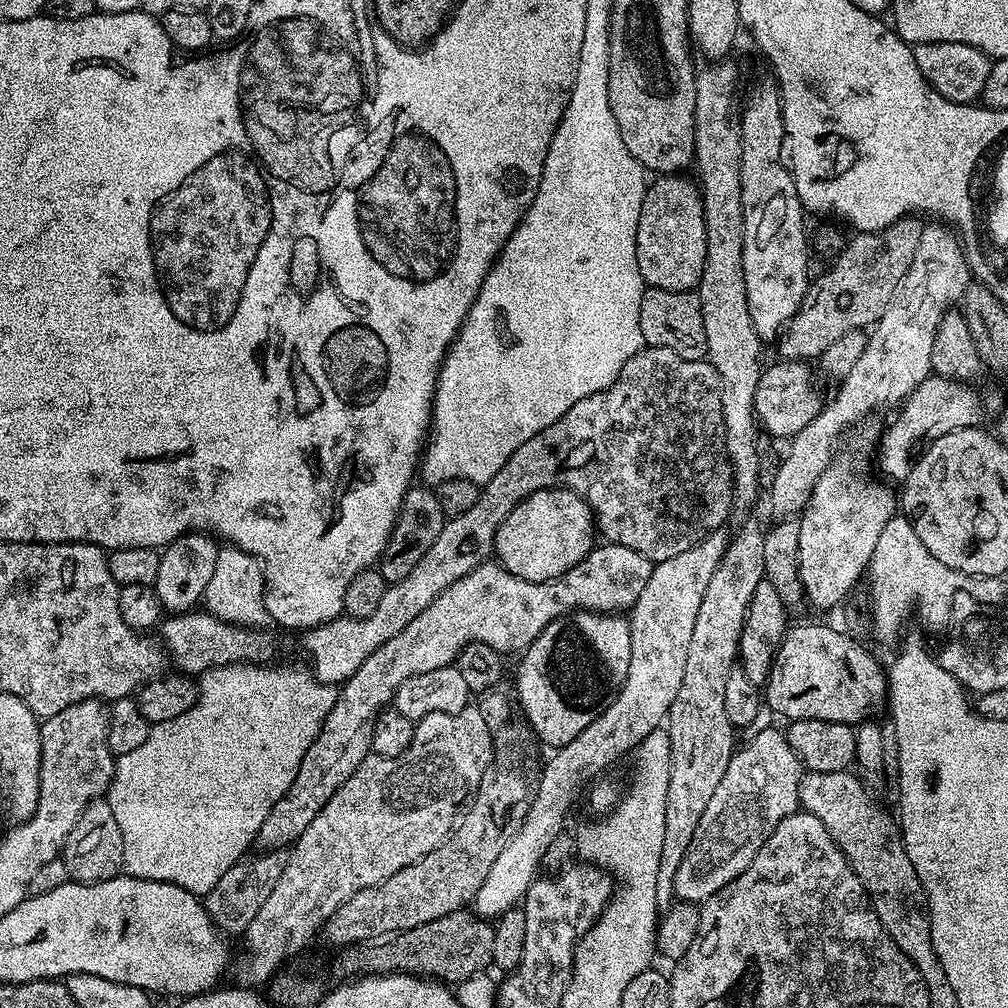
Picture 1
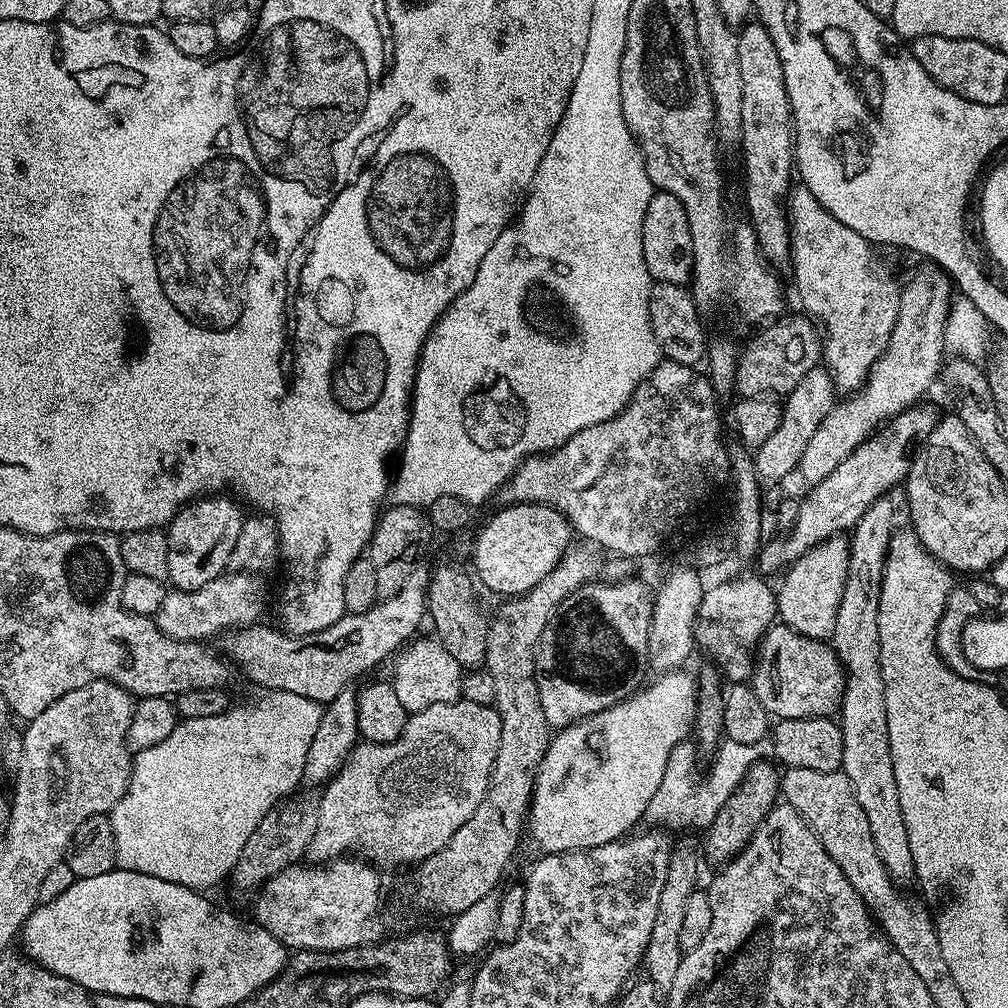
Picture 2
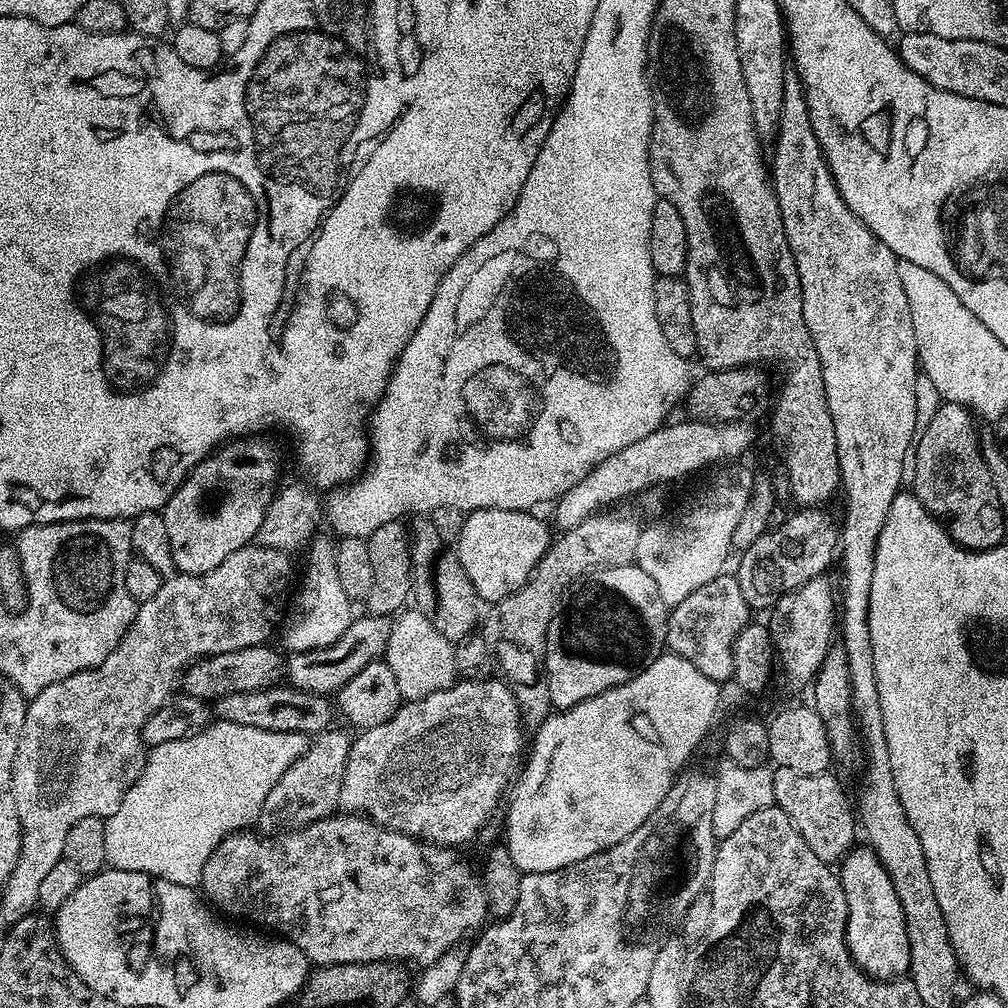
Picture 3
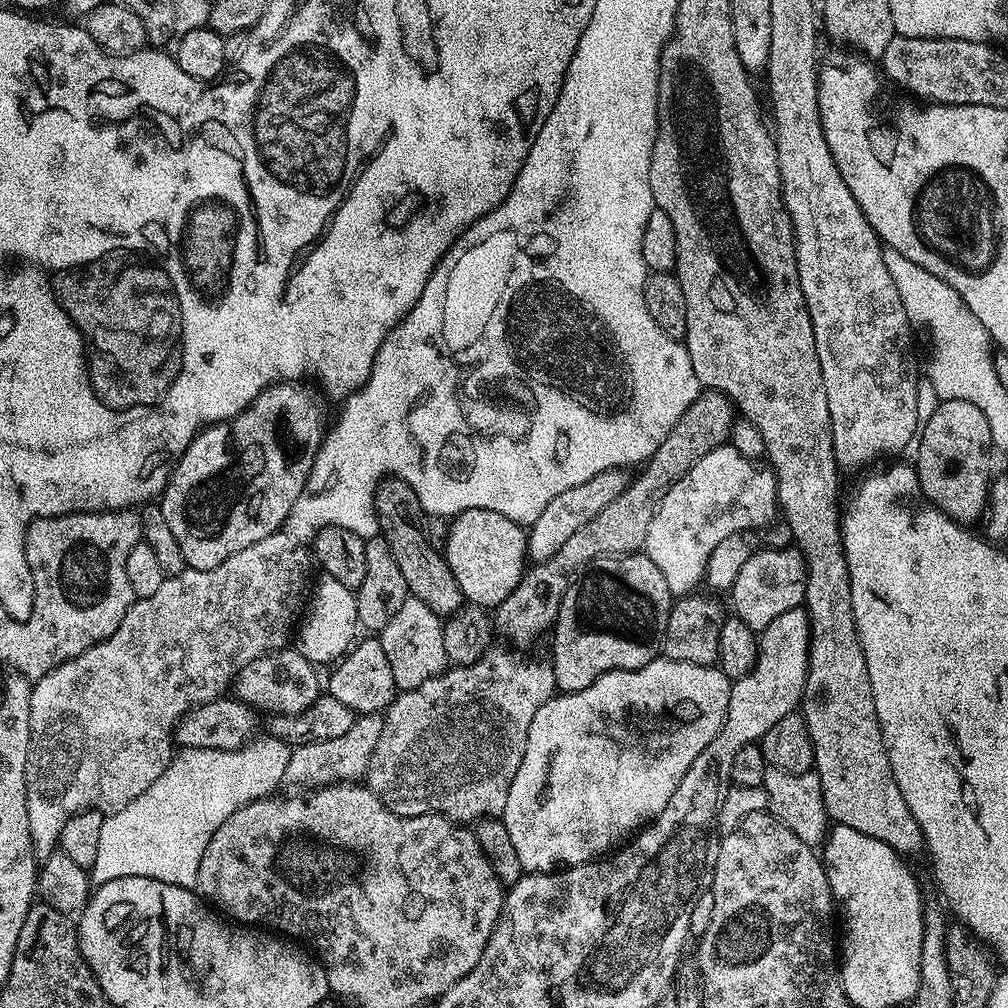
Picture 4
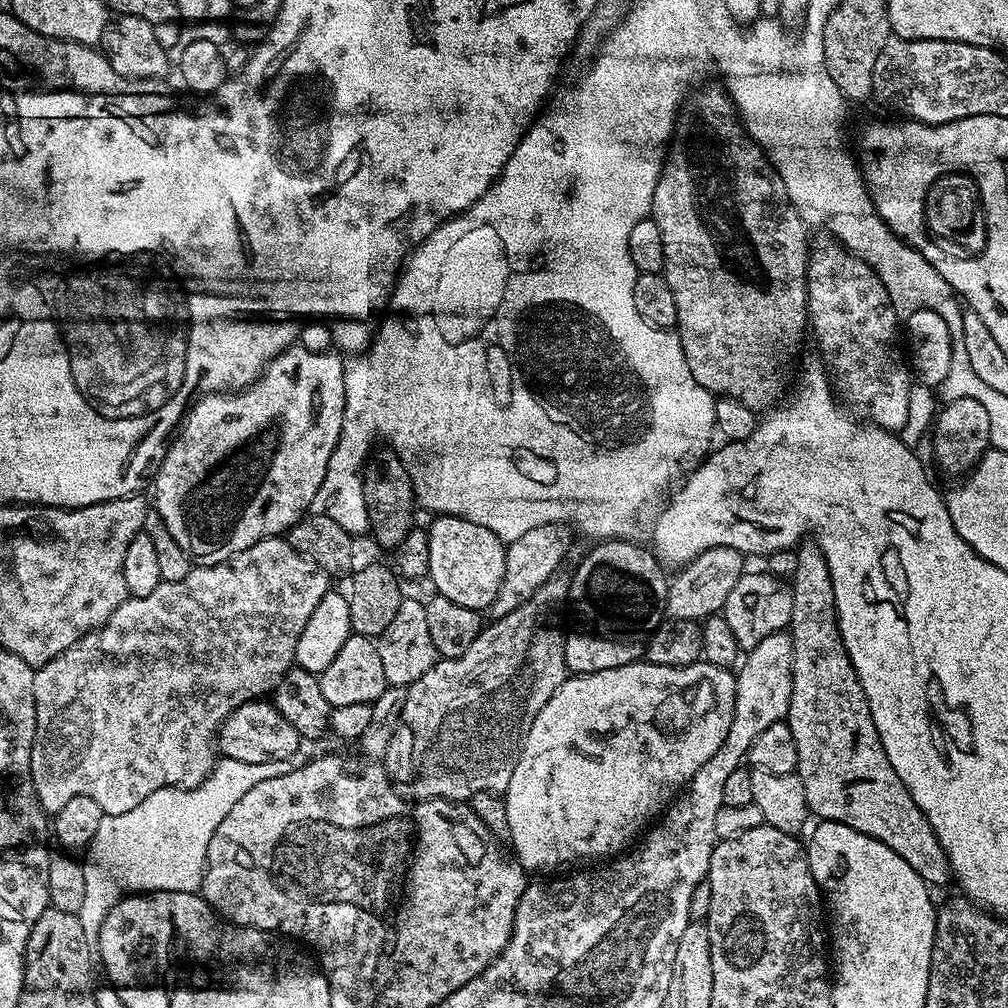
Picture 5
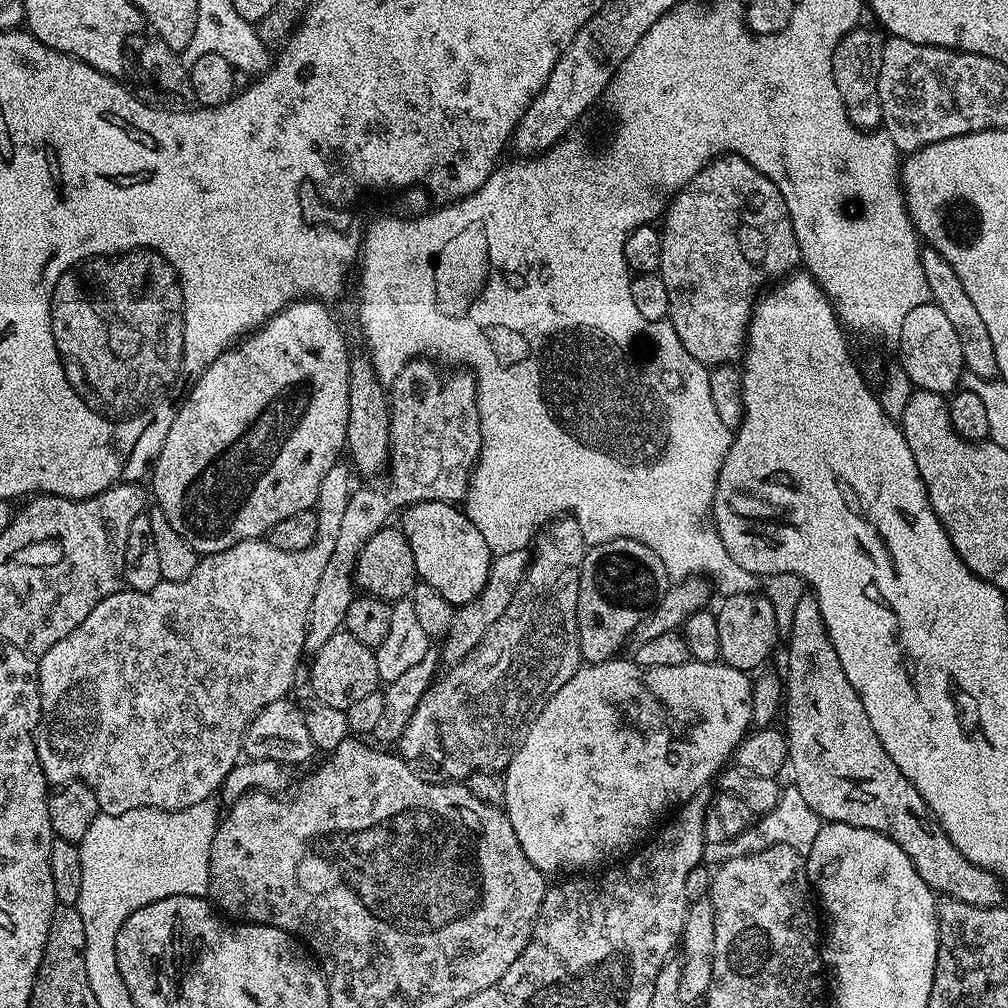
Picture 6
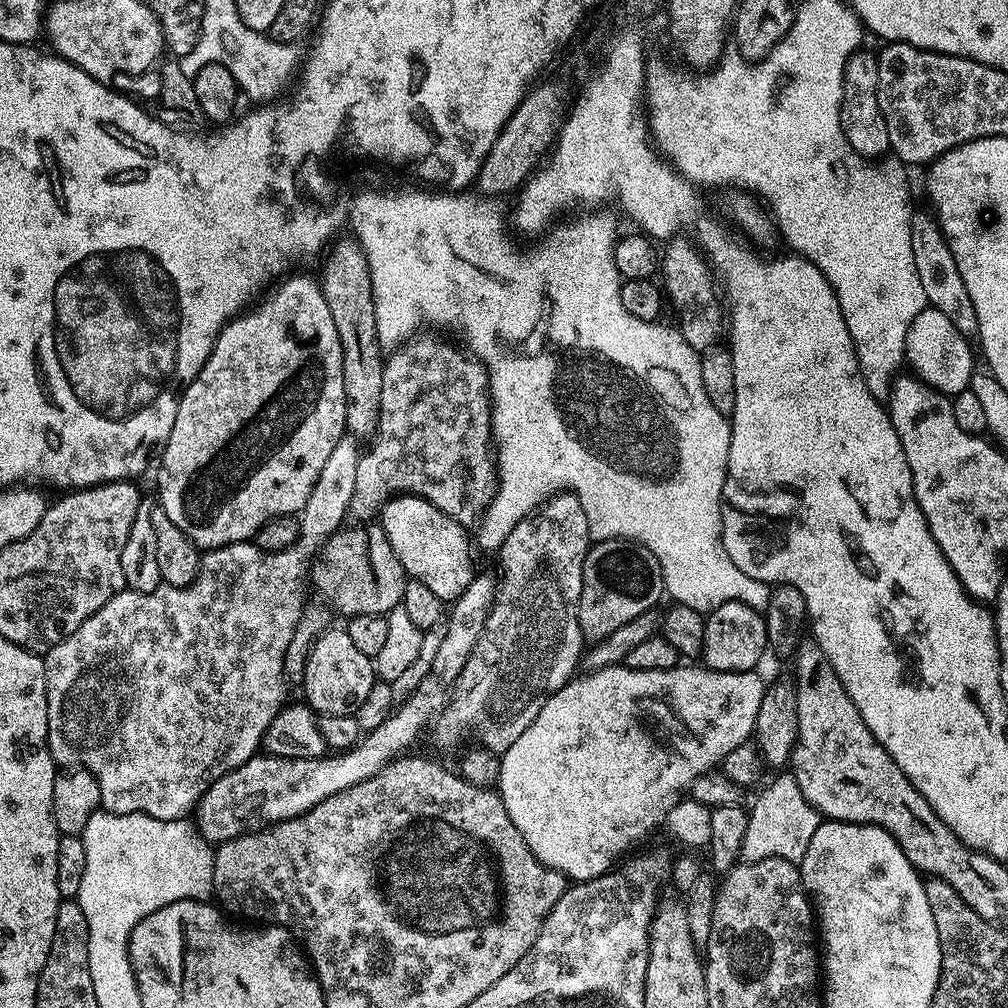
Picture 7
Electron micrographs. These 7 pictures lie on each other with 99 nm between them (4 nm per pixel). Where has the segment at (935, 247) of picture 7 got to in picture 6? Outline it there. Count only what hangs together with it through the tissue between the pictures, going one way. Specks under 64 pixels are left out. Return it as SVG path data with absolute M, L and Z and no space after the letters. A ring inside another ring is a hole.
M931 246L921 251L920 261L926 274L931 302L946 312L951 325L954 326L955 333L958 334L959 343L962 346L964 368L971 375L983 380L997 379L1000 371L998 358L994 354L994 342L990 342L990 330L986 330L986 322L982 322L978 310L974 307L974 301L970 298L970 294L966 294L966 286L962 286L962 278L954 274L954 268L950 266L950 262L946 262L946 258L942 258L942 254Z

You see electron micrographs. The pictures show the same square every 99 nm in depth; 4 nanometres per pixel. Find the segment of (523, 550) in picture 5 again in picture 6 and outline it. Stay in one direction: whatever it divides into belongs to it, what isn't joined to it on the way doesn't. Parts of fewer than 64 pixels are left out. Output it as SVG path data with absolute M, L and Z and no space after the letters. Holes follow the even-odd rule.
M527 551L502 554L493 559L486 586L470 602L459 605L452 615L448 632L442 638L444 648L439 649L441 661L445 665L451 666L465 660L478 646L478 642L482 642L486 630L490 630L490 626L494 626L494 622L502 618L506 606L510 606L510 598L514 598L514 590L518 590L522 582L524 571L528 569L529 559Z

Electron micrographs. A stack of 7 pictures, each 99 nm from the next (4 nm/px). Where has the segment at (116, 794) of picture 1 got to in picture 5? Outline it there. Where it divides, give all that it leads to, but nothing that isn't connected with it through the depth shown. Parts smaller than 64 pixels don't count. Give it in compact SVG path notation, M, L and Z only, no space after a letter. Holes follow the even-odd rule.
M220 758L212 765L212 771L200 784L188 787L177 786L154 790L150 798L138 802L134 810L126 810L126 814L104 816L98 825L98 834L94 834L92 844L83 861L86 874L86 898L82 901L82 910L78 914L82 926L90 934L99 933L104 925L104 915L119 900L129 894L151 894L154 892L200 892L200 883L204 881L206 854L210 846L210 838L214 838L214 830L230 810L234 810L237 802L258 782L266 782L266 778L278 778L290 771L289 761L271 760L270 762L238 762Z

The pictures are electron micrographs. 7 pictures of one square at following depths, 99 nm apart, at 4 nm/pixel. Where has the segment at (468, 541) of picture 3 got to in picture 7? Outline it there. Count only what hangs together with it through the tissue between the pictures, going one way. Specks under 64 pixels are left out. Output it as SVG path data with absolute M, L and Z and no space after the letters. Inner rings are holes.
M407 494L393 496L380 509L378 523L383 528L398 562L402 562L405 573L411 579L422 582L422 586L430 586L430 590L434 590L440 600L456 600L462 590L470 586L474 569L473 545L470 543L469 533L461 524L454 522L454 518L434 507L429 500Z

